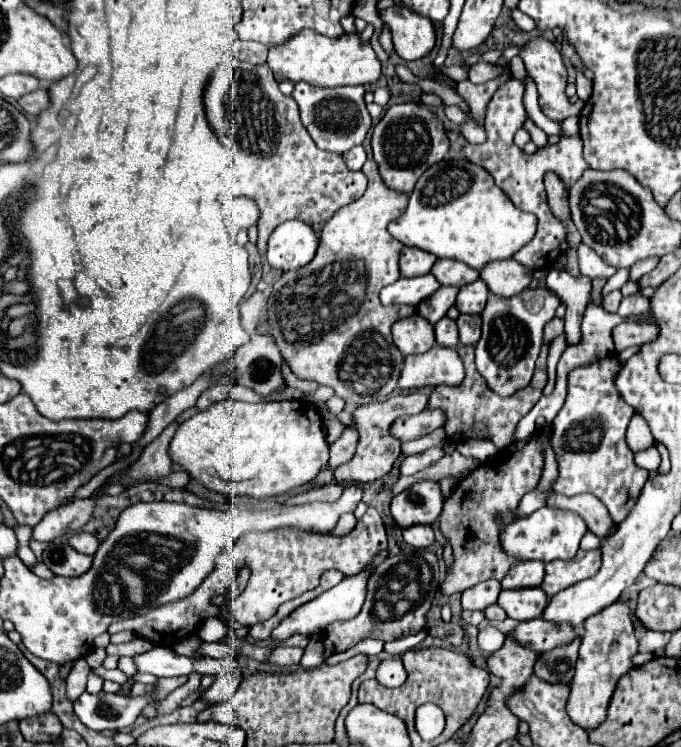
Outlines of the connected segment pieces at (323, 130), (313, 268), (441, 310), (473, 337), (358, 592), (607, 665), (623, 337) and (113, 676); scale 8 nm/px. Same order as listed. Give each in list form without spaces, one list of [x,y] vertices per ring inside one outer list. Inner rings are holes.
[[[306,82],[294,86],[292,98],[300,108],[300,118],[318,148],[342,154],[364,142],[372,118],[364,104],[364,86],[342,86],[342,88],[318,88]]]
[[[368,160],[362,172],[368,178],[368,190],[362,194],[362,198],[340,208],[326,222],[320,232],[320,248],[312,264],[296,272],[284,272],[272,286],[272,294],[268,298],[268,324],[284,360],[298,378],[314,380],[320,386],[330,386],[334,388],[336,396],[344,398],[346,402],[370,404],[376,400],[386,400],[388,394],[396,390],[404,356],[392,342],[390,326],[400,316],[412,316],[416,308],[402,304],[382,306],[378,298],[386,284],[400,278],[398,261],[402,244],[388,232],[388,224],[404,214],[408,196],[392,192],[384,186],[374,160]]]
[[[440,286],[432,296],[428,296],[428,300],[424,300],[424,302],[418,304],[418,314],[422,314],[432,324],[438,322],[440,318],[446,316],[448,308],[454,306],[456,294],[458,294],[458,288]]]
[[[460,314],[456,324],[458,324],[458,332],[460,332],[460,342],[462,344],[474,346],[480,340],[480,324],[482,324],[482,320],[480,320],[478,314],[474,314],[474,316]]]
[[[372,562],[368,568],[364,568],[362,572],[358,574],[352,574],[352,576],[344,576],[342,582],[338,582],[334,588],[326,590],[324,594],[320,594],[318,598],[302,604],[300,608],[296,608],[274,632],[272,632],[272,638],[274,640],[284,640],[292,634],[316,634],[316,632],[322,632],[330,622],[336,622],[336,620],[348,620],[348,618],[354,618],[360,608],[364,606],[364,594],[366,594],[366,586],[368,586],[368,576],[372,574],[372,568],[376,566],[378,562]]]
[[[614,602],[602,612],[590,616],[584,622],[584,636],[580,644],[580,656],[576,662],[576,674],[570,682],[570,698],[566,712],[570,720],[584,730],[592,730],[604,722],[610,696],[628,670],[634,668],[632,656],[638,652],[638,638],[632,626],[632,610],[628,602]]]
[[[620,324],[614,328],[612,336],[614,336],[614,344],[616,344],[616,352],[622,352],[630,346],[640,346],[646,340],[656,338],[658,328],[652,324]]]
[[[101,666],[95,669],[94,672],[97,675],[103,677],[105,680],[111,680],[120,685],[123,685],[128,680],[128,677],[118,668],[113,670],[108,670],[105,669],[103,666]]]

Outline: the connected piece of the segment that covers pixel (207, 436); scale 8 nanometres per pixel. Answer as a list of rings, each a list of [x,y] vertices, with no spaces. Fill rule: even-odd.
[[[238,385],[238,388],[248,391],[249,395],[246,401],[236,401],[232,400],[232,398],[228,398],[228,400],[216,402],[216,404],[212,404],[208,410],[196,412],[192,418],[184,420],[184,422],[178,426],[178,430],[176,430],[176,434],[174,434],[172,442],[170,442],[170,448],[168,448],[168,454],[170,454],[172,462],[174,462],[174,464],[178,464],[178,466],[182,466],[182,468],[188,472],[188,476],[190,476],[192,480],[200,482],[202,486],[206,486],[206,488],[208,488],[208,490],[212,490],[212,492],[238,494],[238,496],[248,496],[248,498],[258,498],[258,500],[260,500],[260,498],[282,496],[282,494],[288,494],[290,490],[296,490],[296,488],[300,488],[300,486],[304,486],[304,484],[312,482],[312,480],[320,474],[322,466],[328,462],[328,448],[330,448],[330,446],[328,446],[328,442],[326,442],[326,436],[324,436],[322,416],[318,414],[318,410],[316,410],[310,402],[304,402],[304,400],[292,400],[292,402],[263,402],[263,397],[256,394],[253,390],[241,385]],[[256,396],[260,396],[262,400],[260,400],[260,402],[256,402]]]

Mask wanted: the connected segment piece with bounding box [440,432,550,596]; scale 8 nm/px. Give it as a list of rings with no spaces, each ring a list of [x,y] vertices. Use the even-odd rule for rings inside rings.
[[[534,432],[530,438],[516,440],[506,450],[492,456],[486,464],[482,462],[472,476],[458,482],[452,496],[446,500],[442,516],[440,516],[440,530],[446,540],[450,540],[454,548],[454,564],[446,572],[444,582],[440,584],[440,594],[452,596],[456,592],[464,592],[466,588],[476,586],[478,582],[502,576],[516,564],[516,558],[510,558],[502,552],[498,534],[504,524],[510,522],[508,512],[514,510],[520,498],[536,490],[544,470],[544,442],[548,440],[548,432]],[[496,512],[504,512],[506,518],[496,520]]]

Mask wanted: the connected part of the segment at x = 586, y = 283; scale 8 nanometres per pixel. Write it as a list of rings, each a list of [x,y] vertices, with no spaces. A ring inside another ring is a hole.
[[[550,270],[546,276],[548,290],[556,292],[566,306],[564,334],[568,344],[576,344],[580,340],[580,320],[590,300],[590,282],[592,280],[588,276],[572,276],[568,270]]]

